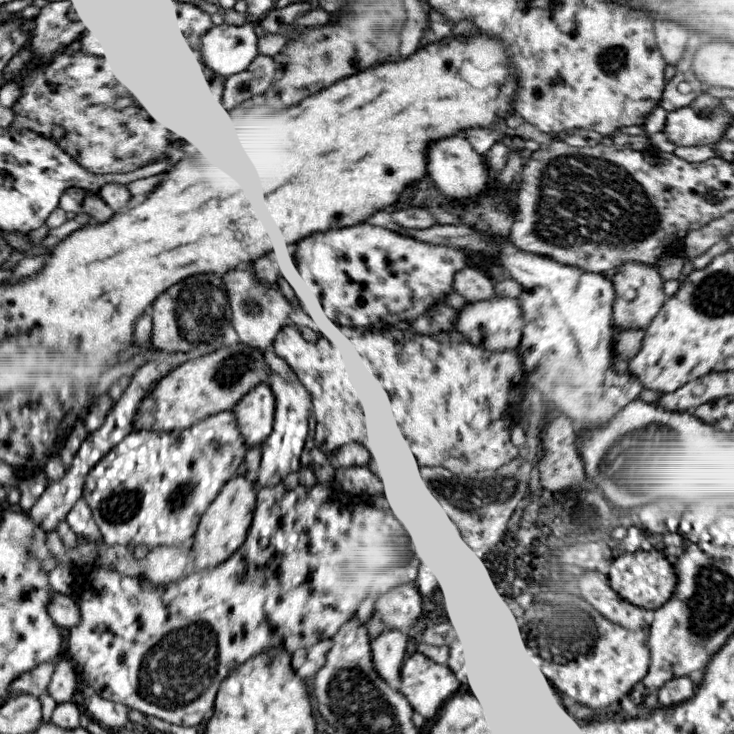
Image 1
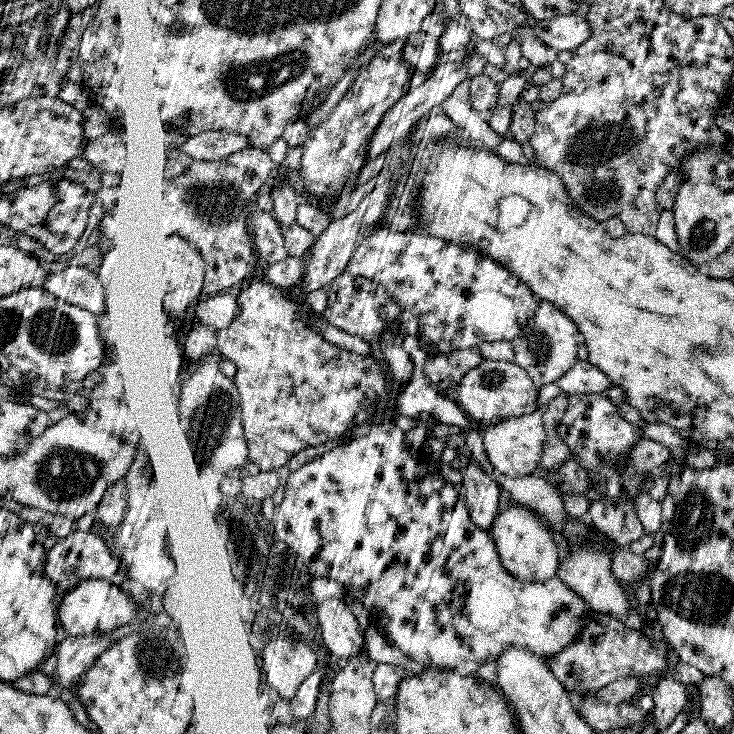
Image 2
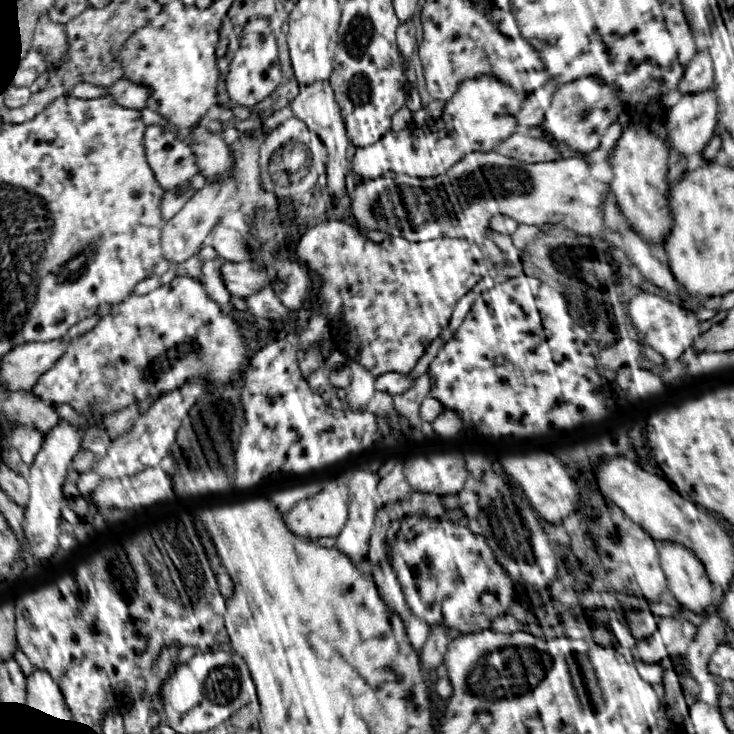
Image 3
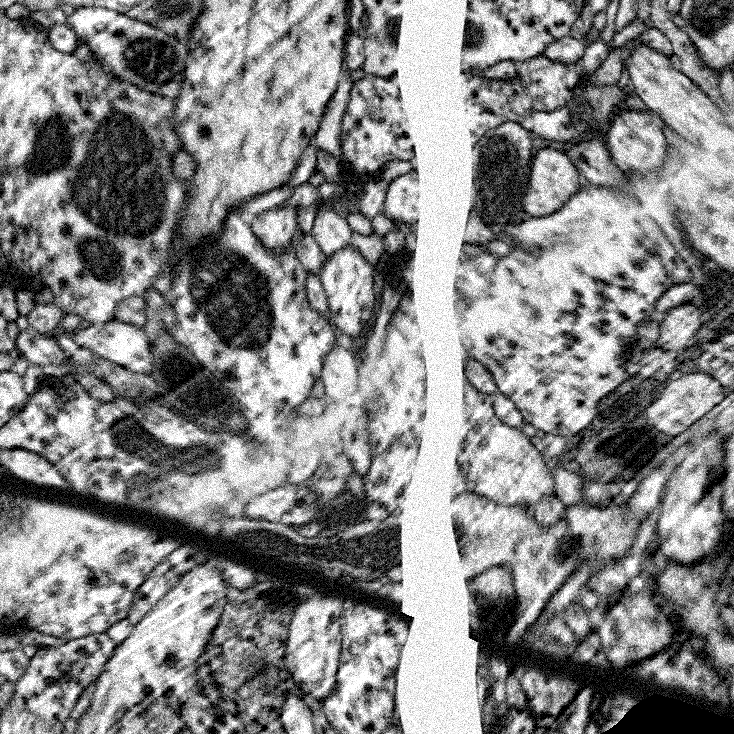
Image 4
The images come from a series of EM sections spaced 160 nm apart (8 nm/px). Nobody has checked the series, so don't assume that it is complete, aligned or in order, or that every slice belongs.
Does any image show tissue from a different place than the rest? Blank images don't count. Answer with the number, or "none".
none

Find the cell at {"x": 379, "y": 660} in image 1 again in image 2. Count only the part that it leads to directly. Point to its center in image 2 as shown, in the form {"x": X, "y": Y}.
{"x": 309, "y": 694}

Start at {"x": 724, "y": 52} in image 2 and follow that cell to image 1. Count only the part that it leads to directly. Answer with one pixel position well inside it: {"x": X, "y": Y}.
{"x": 77, "y": 94}

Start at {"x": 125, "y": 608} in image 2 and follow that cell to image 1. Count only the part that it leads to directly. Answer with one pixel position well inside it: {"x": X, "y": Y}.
{"x": 641, "y": 580}

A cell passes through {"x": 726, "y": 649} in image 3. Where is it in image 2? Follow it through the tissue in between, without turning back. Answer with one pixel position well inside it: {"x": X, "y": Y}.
{"x": 669, "y": 696}

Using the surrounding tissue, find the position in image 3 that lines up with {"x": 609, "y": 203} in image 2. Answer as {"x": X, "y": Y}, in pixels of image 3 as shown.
{"x": 187, "y": 566}

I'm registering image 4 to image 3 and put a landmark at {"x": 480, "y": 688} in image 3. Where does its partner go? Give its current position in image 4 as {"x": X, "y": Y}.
{"x": 392, "y": 23}

